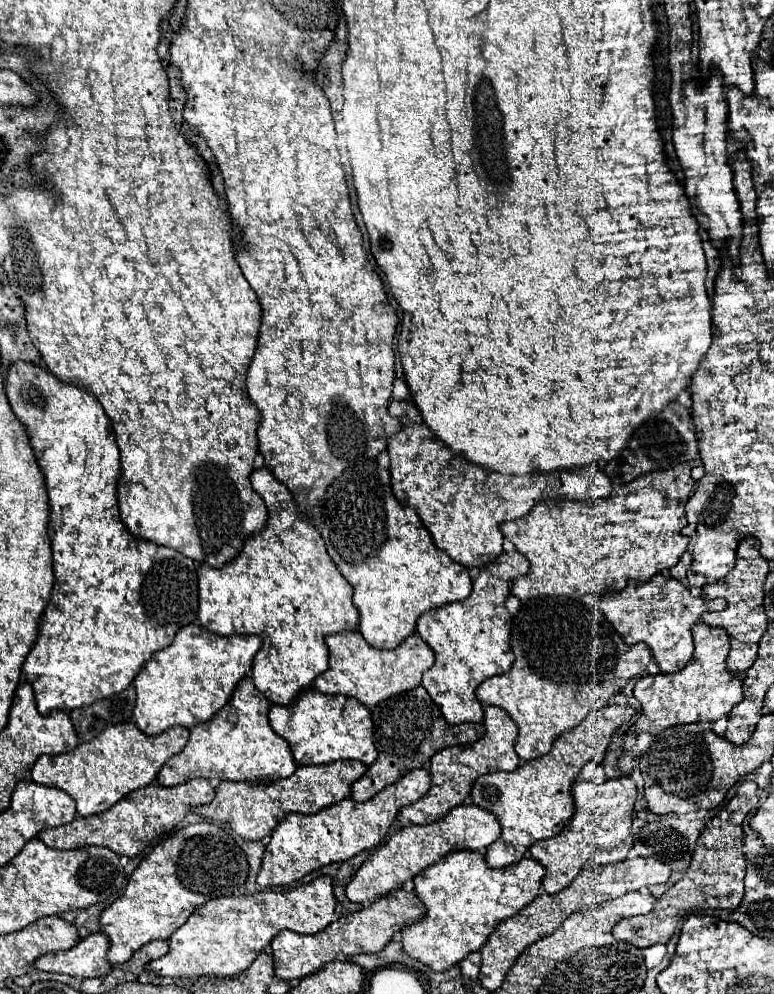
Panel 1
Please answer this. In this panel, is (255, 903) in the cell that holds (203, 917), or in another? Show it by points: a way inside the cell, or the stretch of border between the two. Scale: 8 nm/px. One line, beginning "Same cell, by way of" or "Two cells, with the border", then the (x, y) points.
Same cell, by way of (228, 903)

